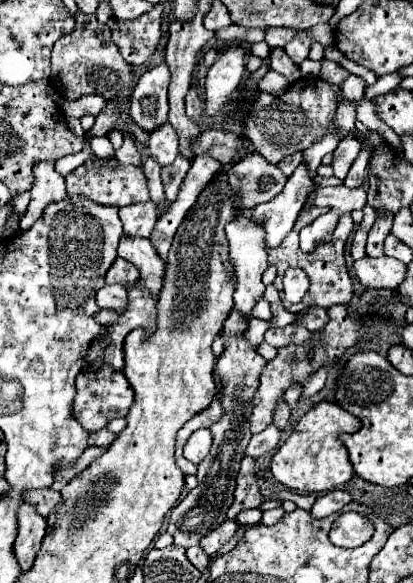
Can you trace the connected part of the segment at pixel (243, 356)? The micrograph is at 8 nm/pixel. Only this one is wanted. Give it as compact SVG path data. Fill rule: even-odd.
M231 310L223 328L225 352L221 354L221 358L217 358L217 372L223 380L223 388L219 392L223 394L221 404L225 408L225 416L209 428L213 434L213 446L209 456L199 464L199 472L197 472L199 484L173 508L169 526L167 526L167 532L175 538L175 544L181 548L195 546L201 540L201 536L207 536L209 530L217 528L217 524L225 520L225 512L229 510L233 502L235 478L237 478L245 448L251 440L251 432L249 432L249 412L253 410L251 398L259 388L259 378L267 364L265 358L257 352L257 346L251 346L243 338L247 328L249 328L249 318L245 318L237 310Z

